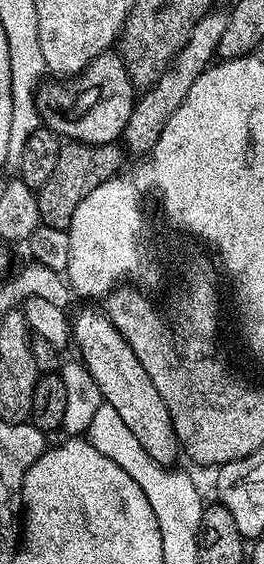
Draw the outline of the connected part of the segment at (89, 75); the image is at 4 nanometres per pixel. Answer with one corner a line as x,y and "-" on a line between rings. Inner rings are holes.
120,53
100,54
72,80
51,81
55,82
46,81
39,90
39,118
54,134
70,142
87,144
117,142
124,135
127,120
131,120
135,87

